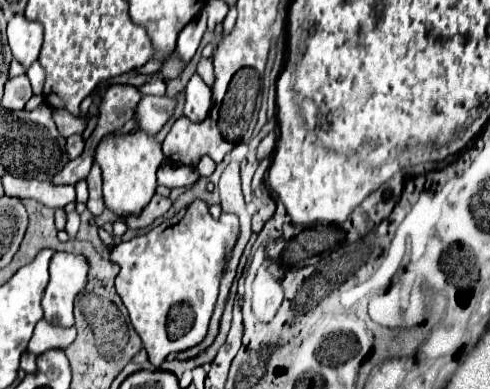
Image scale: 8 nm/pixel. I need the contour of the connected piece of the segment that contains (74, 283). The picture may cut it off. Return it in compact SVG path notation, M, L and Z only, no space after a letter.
M55 253L49 267L51 279L43 293L45 319L59 327L73 326L73 303L85 289L89 277L89 261L85 255Z

